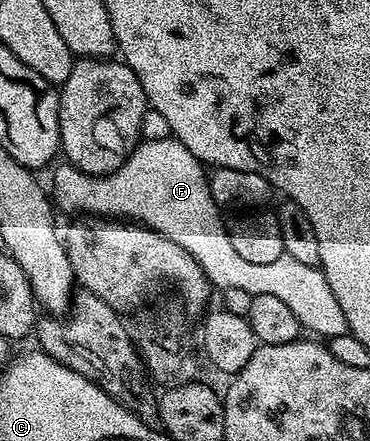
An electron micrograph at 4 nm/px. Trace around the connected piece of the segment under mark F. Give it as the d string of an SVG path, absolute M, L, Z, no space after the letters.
M144 139L135 145L126 162L108 176L90 176L72 164L60 164L51 180L51 188L49 184L54 207L60 213L79 212L75 214L138 222L189 250L216 289L236 288L245 290L252 297L273 294L297 314L300 325L311 331L308 333L319 338L348 335L345 313L337 298L333 298L333 290L329 290L322 268L305 266L305 262L297 262L297 258L286 254L277 258L277 262L254 264L245 262L245 258L233 250L224 217L219 217L221 208L210 194L205 165L181 141Z

